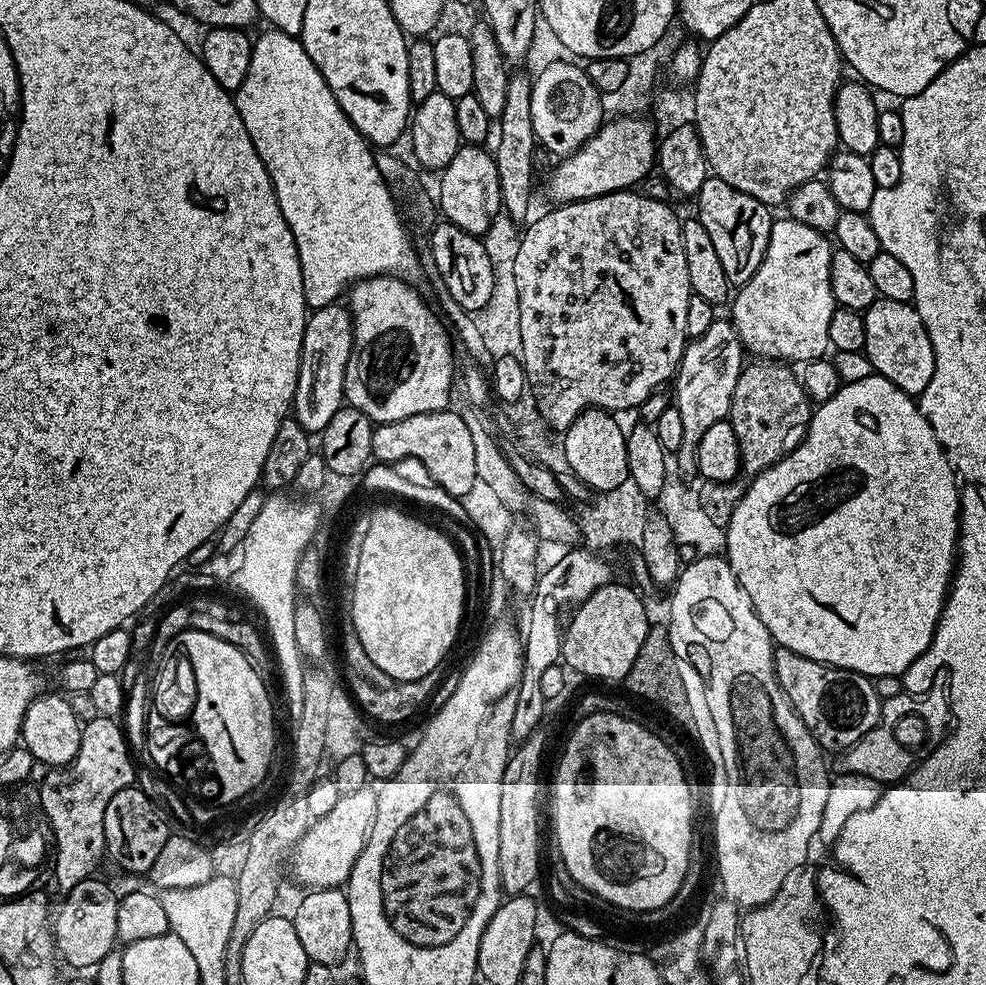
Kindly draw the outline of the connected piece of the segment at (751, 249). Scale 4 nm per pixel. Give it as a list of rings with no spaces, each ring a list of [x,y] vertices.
[[[709,175],[706,182],[702,182],[699,192],[694,197],[694,203],[698,211],[698,219],[702,222],[702,226],[706,226],[706,234],[710,234],[710,238],[714,242],[714,251],[718,254],[718,259],[722,261],[722,270],[726,270],[726,278],[729,285],[739,286],[750,282],[750,278],[754,278],[754,270],[758,270],[758,266],[762,262],[762,258],[766,254],[766,246],[770,242],[770,230],[774,219],[773,213],[770,214],[769,205],[758,202],[758,198],[750,198],[750,194],[742,194],[742,190],[734,190],[734,186],[730,186],[730,182],[722,182],[722,178]]]

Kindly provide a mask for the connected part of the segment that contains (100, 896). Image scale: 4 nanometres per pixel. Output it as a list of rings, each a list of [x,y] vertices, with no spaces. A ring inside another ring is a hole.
[[[89,878],[78,882],[78,886],[67,889],[64,901],[54,912],[54,948],[58,953],[59,959],[65,960],[72,968],[89,968],[95,969],[104,958],[117,947],[118,944],[118,906],[120,901],[117,893],[112,893],[112,888],[104,880]]]

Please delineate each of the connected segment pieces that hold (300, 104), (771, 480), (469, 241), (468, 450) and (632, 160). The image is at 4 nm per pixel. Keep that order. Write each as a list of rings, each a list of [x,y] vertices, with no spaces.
[[[279,30],[267,31],[262,33],[260,37],[257,35],[252,41],[250,70],[240,89],[235,92],[234,99],[238,114],[246,126],[246,134],[250,134],[250,138],[254,142],[254,150],[258,150],[258,158],[262,158],[262,166],[266,166],[266,170],[270,174],[274,194],[278,198],[278,206],[282,206],[282,218],[286,218],[286,226],[290,226],[290,234],[294,234],[294,246],[298,250],[298,262],[302,266],[304,303],[312,310],[327,304],[335,304],[345,295],[349,286],[358,280],[365,280],[371,276],[396,276],[399,280],[407,282],[411,288],[424,290],[428,284],[428,276],[424,273],[424,268],[420,265],[420,260],[416,257],[411,242],[408,241],[408,232],[404,229],[399,214],[396,213],[397,201],[394,199],[391,189],[384,183],[382,174],[378,172],[378,166],[375,165],[377,153],[370,147],[364,135],[348,121],[347,114],[342,110],[342,106],[338,106],[330,86],[326,86],[318,66],[314,66],[310,54],[306,54],[306,50],[299,39]]]
[[[869,374],[869,376],[861,375],[854,382],[849,384],[841,383],[841,386],[829,400],[823,401],[813,411],[812,420],[808,424],[808,432],[804,436],[803,442],[795,448],[793,452],[780,459],[776,464],[770,465],[765,472],[758,473],[757,476],[751,477],[750,483],[744,489],[744,496],[738,502],[738,506],[732,512],[732,517],[726,529],[726,559],[728,565],[732,567],[732,572],[736,576],[736,580],[742,586],[742,590],[746,590],[746,594],[750,598],[750,602],[754,606],[754,610],[758,614],[758,618],[762,618],[762,622],[766,626],[768,633],[772,635],[773,641],[779,647],[794,650],[794,654],[802,654],[806,658],[810,658],[814,662],[822,662],[829,664],[835,668],[845,668],[851,672],[857,672],[869,678],[875,678],[882,675],[894,675],[903,677],[904,672],[909,666],[919,658],[930,646],[930,642],[936,633],[936,627],[940,621],[940,615],[944,609],[944,599],[948,597],[948,589],[954,575],[954,561],[958,555],[958,533],[960,530],[960,489],[958,477],[953,469],[948,456],[944,453],[944,448],[938,442],[938,438],[934,434],[934,430],[930,426],[930,422],[926,422],[926,418],[922,414],[919,403],[907,392],[903,392],[898,386],[894,386],[894,382],[890,382],[885,376],[877,376]]]
[[[440,222],[432,232],[432,264],[436,267],[449,298],[458,307],[465,308],[468,314],[482,310],[482,306],[490,302],[490,294],[494,294],[494,270],[481,237],[453,224]]]
[[[459,411],[414,414],[398,422],[376,424],[372,429],[372,460],[394,465],[396,461],[406,458],[416,458],[422,462],[432,475],[434,484],[445,488],[452,496],[463,498],[477,487],[473,439]]]
[[[633,114],[609,119],[577,152],[563,157],[546,176],[552,202],[571,204],[573,200],[589,200],[639,185],[653,171],[658,151],[658,136],[652,133],[653,125],[640,118]]]

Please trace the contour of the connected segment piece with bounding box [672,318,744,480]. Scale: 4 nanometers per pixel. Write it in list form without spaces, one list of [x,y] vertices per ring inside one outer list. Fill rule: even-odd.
[[[723,318],[714,320],[706,334],[691,339],[672,384],[672,400],[681,415],[682,443],[674,454],[679,474],[687,480],[697,477],[697,448],[702,437],[715,422],[725,419],[732,404],[734,387],[744,367],[744,351],[733,325]],[[674,386],[674,388],[673,388]]]

